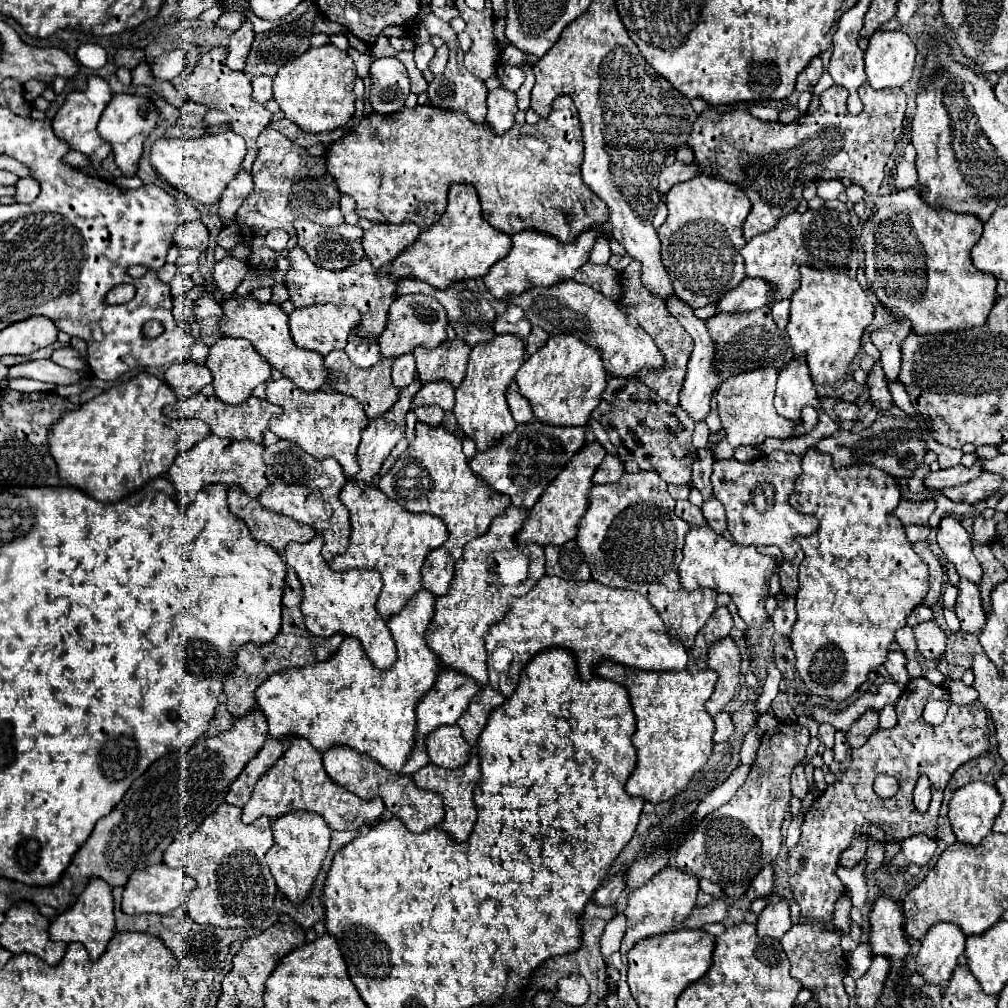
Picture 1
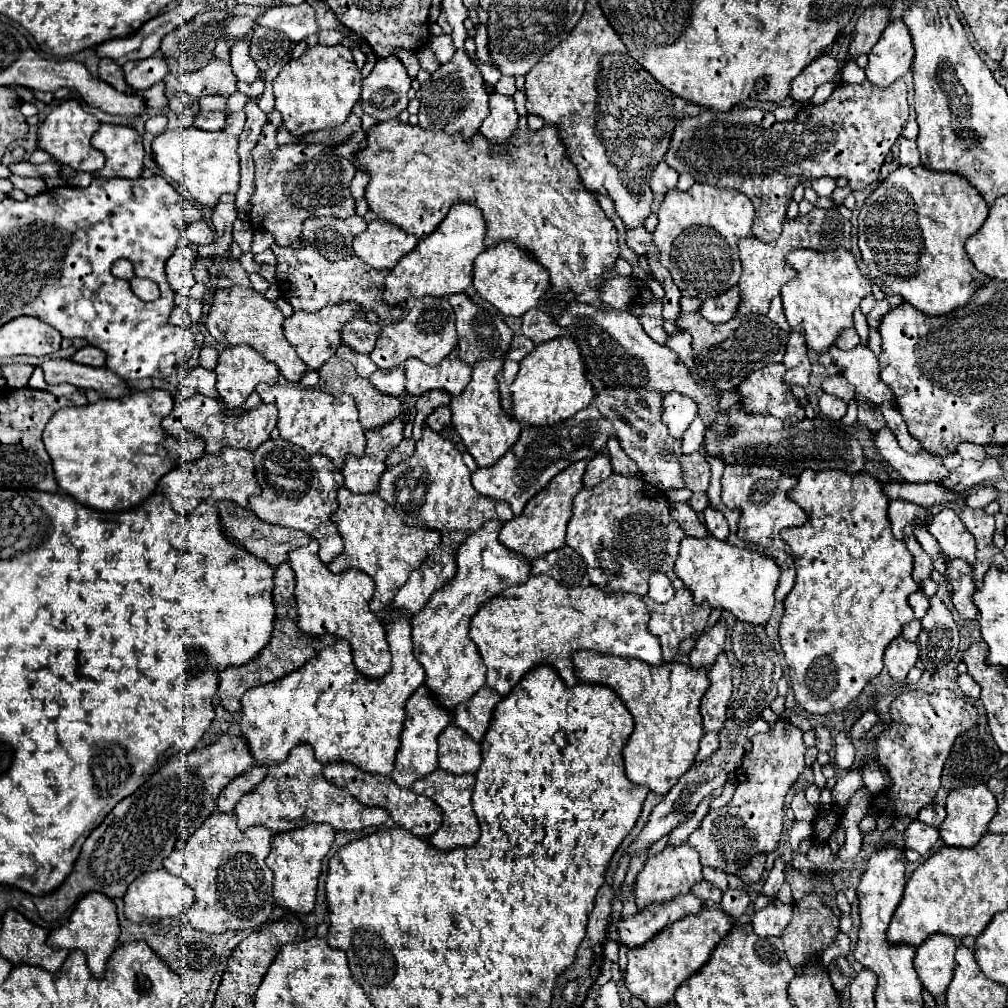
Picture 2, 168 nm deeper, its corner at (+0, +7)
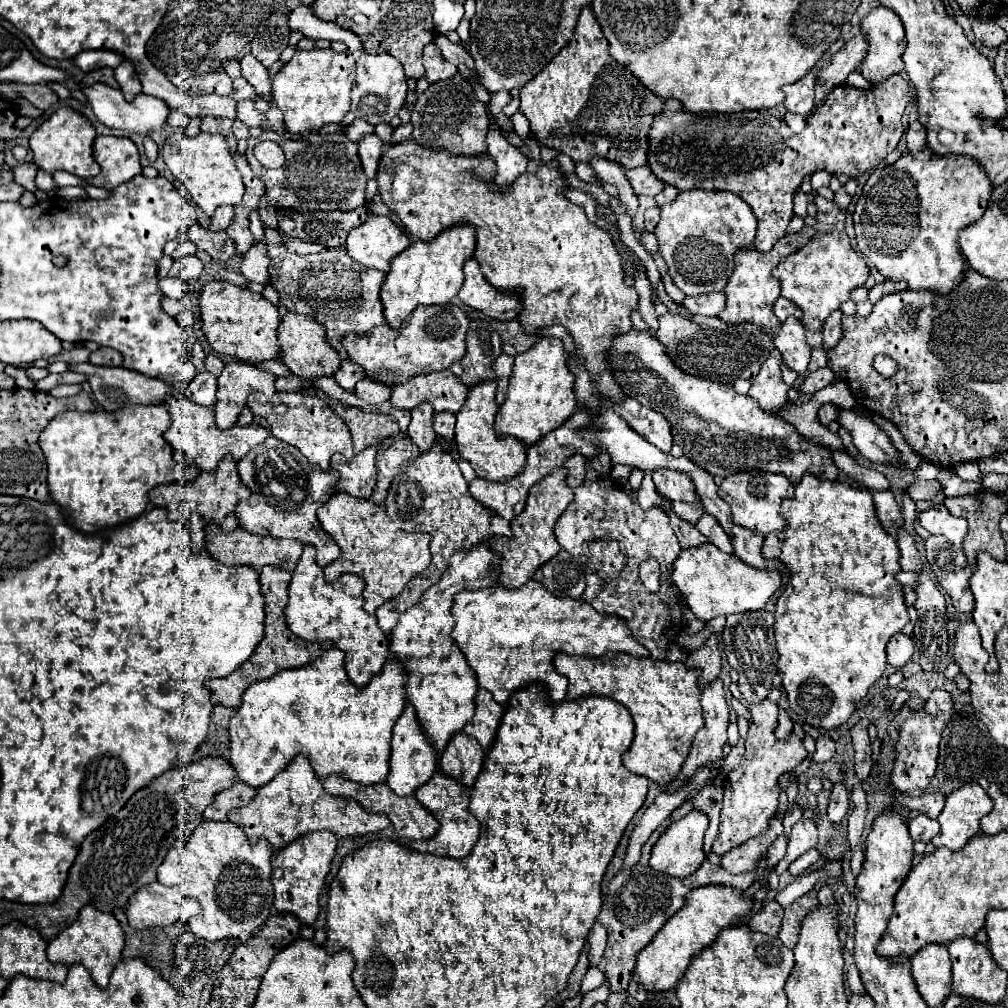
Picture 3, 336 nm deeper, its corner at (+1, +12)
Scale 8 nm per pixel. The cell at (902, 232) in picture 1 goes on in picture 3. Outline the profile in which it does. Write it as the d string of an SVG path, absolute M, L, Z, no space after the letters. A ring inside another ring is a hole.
M929 148L903 154L897 162L875 168L865 182L853 212L857 246L889 280L905 280L911 290L931 290L937 294L951 292L965 272L965 260L958 242L959 230L983 216L991 192L993 186L977 160L967 156L935 156Z

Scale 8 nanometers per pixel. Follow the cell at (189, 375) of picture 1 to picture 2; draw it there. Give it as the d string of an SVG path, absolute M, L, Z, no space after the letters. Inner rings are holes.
M196 365L196 367L186 371L184 379L178 384L178 392L178 399L192 397L192 395L218 397L218 391L216 391L216 373Z

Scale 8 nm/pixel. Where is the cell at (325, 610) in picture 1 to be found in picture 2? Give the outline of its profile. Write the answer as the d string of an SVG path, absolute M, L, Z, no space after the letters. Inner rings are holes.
M310 541L306 547L294 549L288 557L296 573L294 597L298 603L300 629L308 635L332 633L350 641L354 649L354 665L360 673L370 679L386 675L392 665L386 631L382 621L368 609L368 603L374 593L374 581L358 569L348 569L338 575L332 573L318 557L318 541Z

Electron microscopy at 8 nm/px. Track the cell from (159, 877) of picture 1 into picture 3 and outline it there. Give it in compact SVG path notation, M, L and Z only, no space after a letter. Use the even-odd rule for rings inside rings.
M153 882L139 888L139 892L131 896L127 906L127 920L129 926L135 930L147 930L157 926L163 928L181 920L181 932L187 932L189 918L199 912L201 906L197 900L183 896L173 886Z

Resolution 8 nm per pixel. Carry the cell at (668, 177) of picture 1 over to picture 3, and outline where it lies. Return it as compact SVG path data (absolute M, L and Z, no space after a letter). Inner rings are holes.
M647 166L627 170L625 176L627 176L627 180L631 182L631 186L633 186L633 190L637 195L655 197L657 194L662 192L663 188L666 186L664 182L653 177L651 170L649 170Z

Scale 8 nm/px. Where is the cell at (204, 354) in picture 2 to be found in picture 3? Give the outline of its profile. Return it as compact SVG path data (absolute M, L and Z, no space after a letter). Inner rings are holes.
M211 354L211 356L207 356L205 358L205 368L213 374L213 376L217 376L219 378L219 374L221 374L221 370L223 370L223 362L221 362L221 358L219 356L215 356L215 354Z

